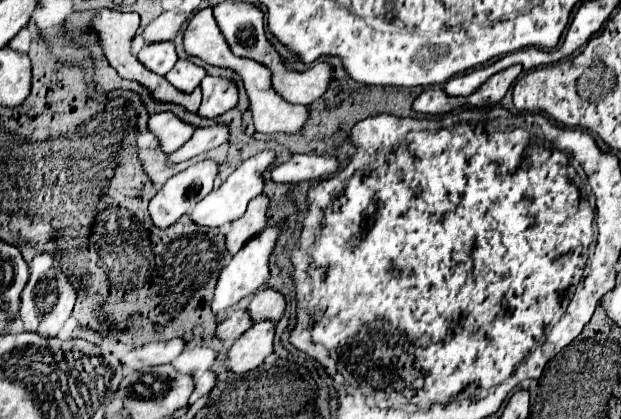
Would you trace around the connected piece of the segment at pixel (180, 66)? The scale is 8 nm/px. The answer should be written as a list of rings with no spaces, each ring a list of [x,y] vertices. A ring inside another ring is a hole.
[[[178,60],[176,66],[166,74],[166,80],[178,88],[180,92],[192,92],[200,82],[202,78],[206,76],[206,70],[204,68],[198,68],[194,62],[184,62],[184,60]]]

